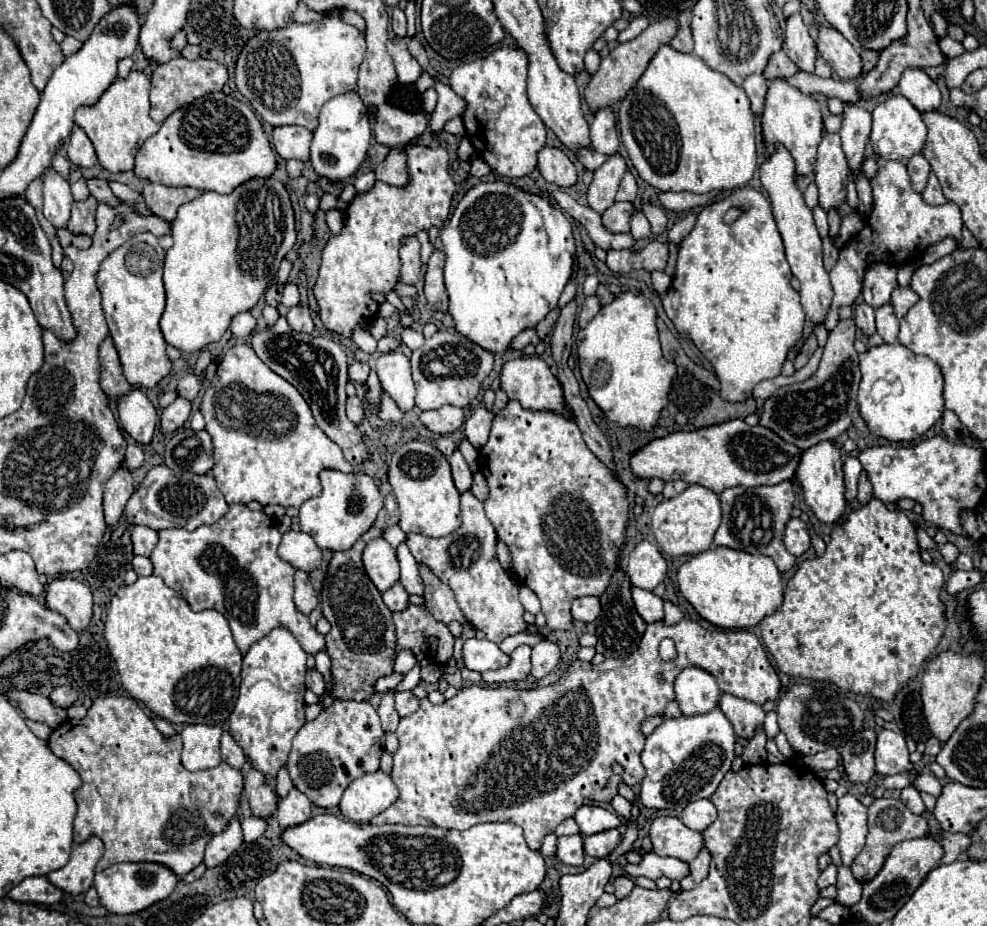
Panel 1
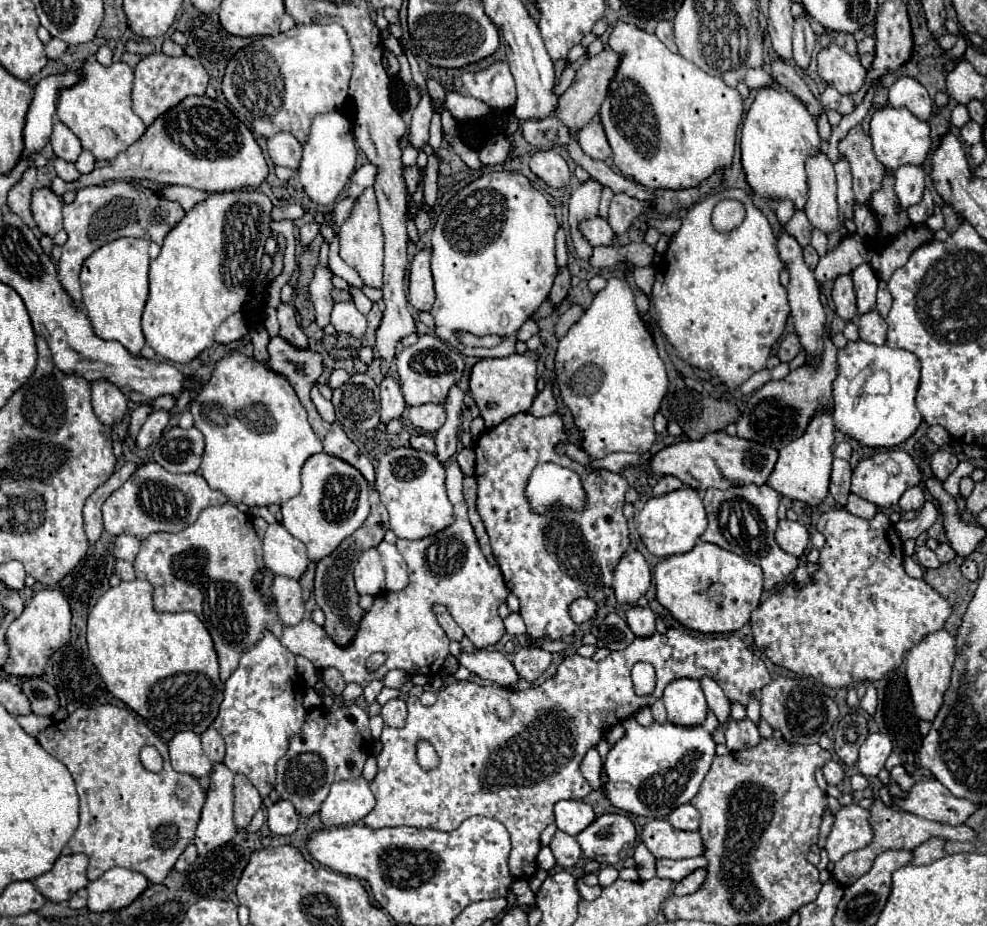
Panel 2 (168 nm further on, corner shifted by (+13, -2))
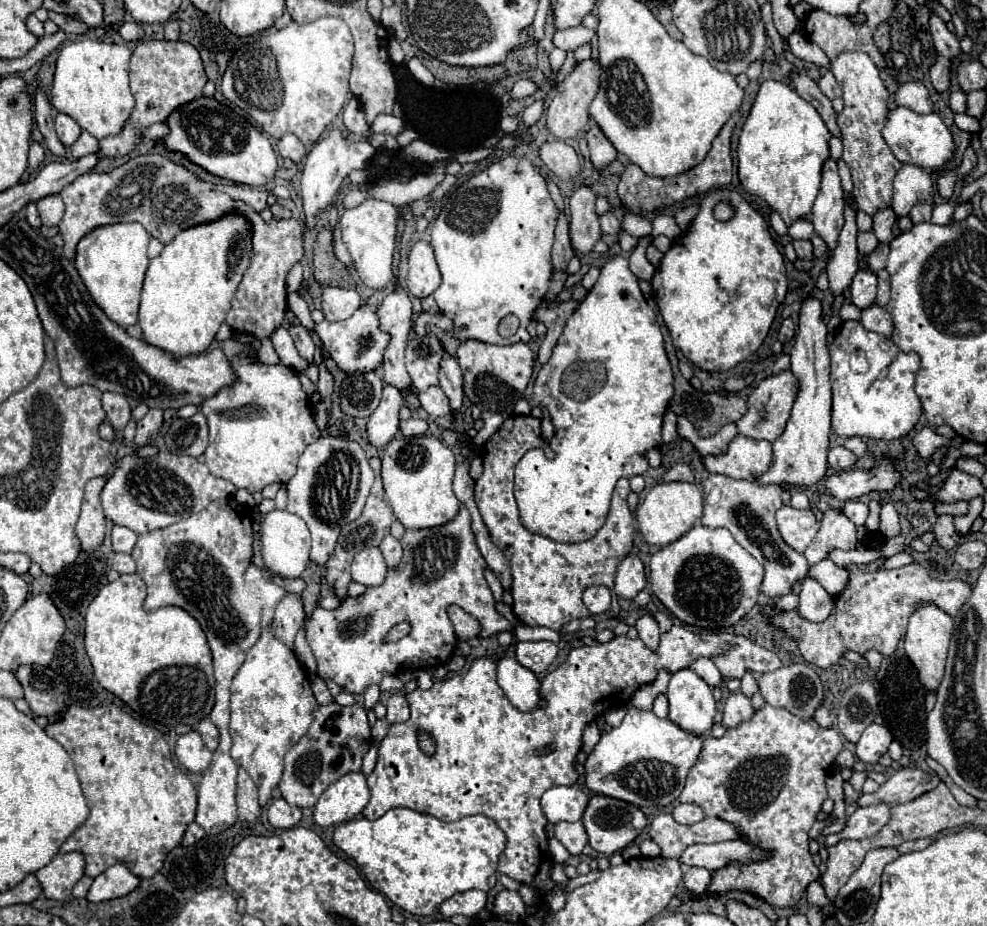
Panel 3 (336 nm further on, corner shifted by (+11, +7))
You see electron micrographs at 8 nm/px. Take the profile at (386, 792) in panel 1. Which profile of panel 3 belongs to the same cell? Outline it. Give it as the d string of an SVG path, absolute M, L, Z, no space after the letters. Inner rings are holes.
M351 772L333 782L317 800L313 820L317 826L337 826L353 820L369 802L369 788L361 772Z

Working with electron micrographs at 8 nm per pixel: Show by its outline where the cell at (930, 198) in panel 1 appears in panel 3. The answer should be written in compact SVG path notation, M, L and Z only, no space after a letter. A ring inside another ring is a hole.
M917 204L913 206L909 212L909 218L913 224L919 224L919 222L929 222L931 220L933 206L931 204Z

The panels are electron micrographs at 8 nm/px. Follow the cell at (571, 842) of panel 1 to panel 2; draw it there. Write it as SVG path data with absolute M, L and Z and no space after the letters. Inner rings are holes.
M557 831L553 835L549 847L551 847L553 855L555 855L557 865L561 865L561 867L573 867L581 857L581 847L575 841L575 837L571 837L571 835L563 833L563 831Z

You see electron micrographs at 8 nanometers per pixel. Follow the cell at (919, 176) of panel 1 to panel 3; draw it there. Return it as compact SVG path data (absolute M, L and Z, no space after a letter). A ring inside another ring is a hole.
M903 164L895 176L895 190L893 190L893 204L891 204L893 212L897 216L907 216L915 204L921 202L933 204L933 196L935 190L933 190L931 176L919 166Z

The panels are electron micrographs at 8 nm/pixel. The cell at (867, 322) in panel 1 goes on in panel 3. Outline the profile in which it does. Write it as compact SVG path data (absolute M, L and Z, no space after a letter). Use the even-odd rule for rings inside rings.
M851 206L845 208L845 226L839 236L839 244L833 250L831 262L827 264L829 288L835 296L839 296L845 288L849 288L851 278L859 270L859 250L857 250L857 226L855 226L855 210Z

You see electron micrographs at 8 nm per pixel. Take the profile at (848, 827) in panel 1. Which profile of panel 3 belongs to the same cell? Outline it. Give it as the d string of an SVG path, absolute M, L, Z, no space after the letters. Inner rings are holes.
M877 804L877 806L867 806L867 808L857 808L853 812L853 816L847 820L847 826L843 832L827 836L825 844L833 846L835 842L843 840L843 838L853 838L853 840L861 840L867 836L877 834L887 820L891 818L891 808L887 804Z

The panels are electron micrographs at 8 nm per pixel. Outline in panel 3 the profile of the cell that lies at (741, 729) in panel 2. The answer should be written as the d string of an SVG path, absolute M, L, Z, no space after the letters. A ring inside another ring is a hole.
M729 692L729 698L725 702L725 710L723 710L723 724L725 726L737 726L739 722L745 722L747 718L751 718L753 714L753 706L751 700L741 692Z

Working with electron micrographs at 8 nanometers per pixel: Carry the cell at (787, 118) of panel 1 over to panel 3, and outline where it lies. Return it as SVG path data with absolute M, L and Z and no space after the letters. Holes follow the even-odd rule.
M765 80L757 92L749 118L745 120L739 136L739 148L737 148L739 172L737 174L743 190L763 198L771 206L771 210L781 214L787 226L791 226L797 220L811 220L811 206L821 188L821 170L825 160L829 158L829 140L831 140L831 134L825 122L807 100L803 100L791 86L783 82Z

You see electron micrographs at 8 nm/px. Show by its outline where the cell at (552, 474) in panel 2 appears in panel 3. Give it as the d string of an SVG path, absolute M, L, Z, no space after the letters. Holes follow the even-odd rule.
M615 256L601 268L599 280L567 320L553 348L553 356L537 374L533 392L523 393L522 397L532 408L547 408L551 414L555 436L549 444L555 458L547 460L543 450L529 450L517 464L515 500L521 524L529 532L555 542L583 542L593 538L605 524L617 480L633 478L649 468L645 452L661 446L661 424L671 396L673 372L663 348L657 316L639 290L629 262L623 256Z

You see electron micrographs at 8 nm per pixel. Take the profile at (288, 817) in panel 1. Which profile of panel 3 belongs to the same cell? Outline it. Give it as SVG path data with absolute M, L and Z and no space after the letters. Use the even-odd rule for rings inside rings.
M279 798L279 800L273 800L269 804L267 818L269 818L269 824L273 828L285 830L285 828L293 828L301 820L301 810L295 806L289 806L283 798Z

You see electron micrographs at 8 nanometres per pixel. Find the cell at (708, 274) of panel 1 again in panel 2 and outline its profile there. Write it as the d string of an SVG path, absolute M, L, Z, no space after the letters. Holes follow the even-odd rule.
M723 189L699 201L681 219L681 229L671 237L663 261L657 269L651 293L655 319L681 359L685 359L693 367L717 375L729 391L735 391L753 373L765 369L771 349L785 329L785 321L789 317L789 305L787 305L787 291L779 283L781 269L783 263L779 261L777 255L777 239L773 235L767 217L753 205L751 197L743 189ZM725 197L739 199L745 205L747 215L739 227L727 233L719 233L711 225L711 211Z

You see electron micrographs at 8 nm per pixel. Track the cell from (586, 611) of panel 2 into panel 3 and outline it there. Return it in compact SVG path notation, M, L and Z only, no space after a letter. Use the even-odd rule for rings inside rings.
M607 586L587 588L583 594L583 602L591 614L603 614L611 606L611 590Z

